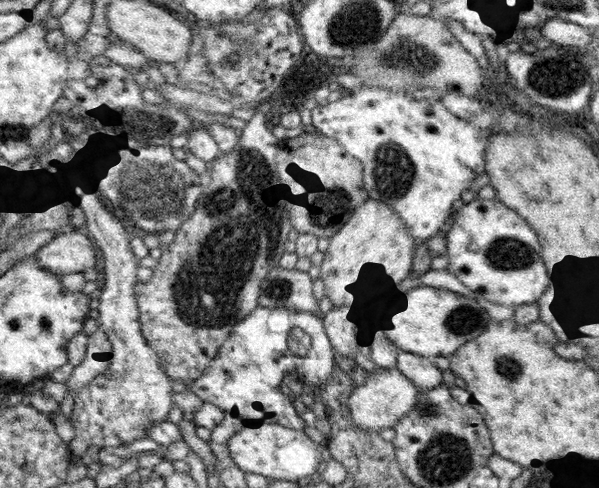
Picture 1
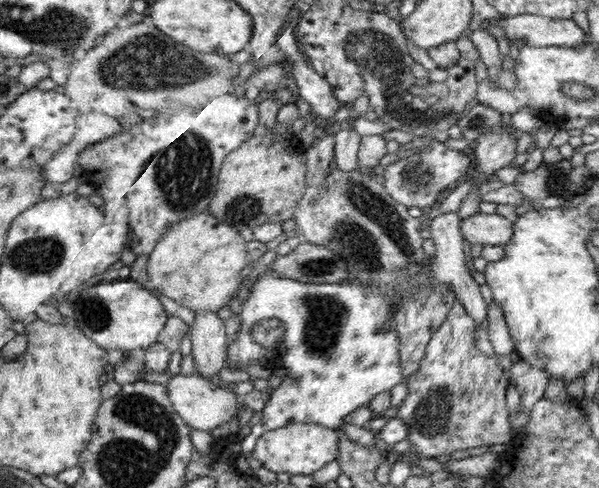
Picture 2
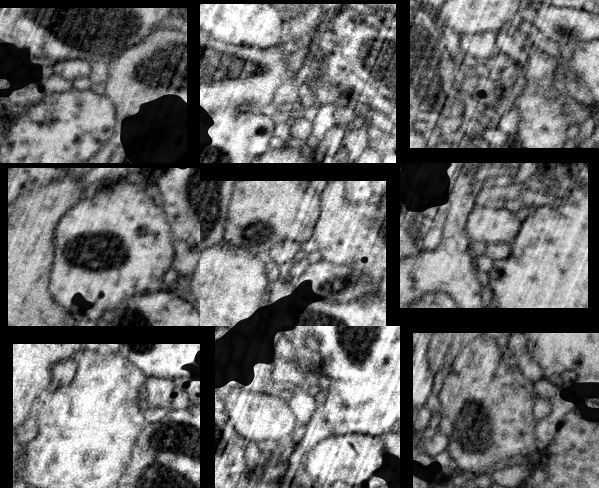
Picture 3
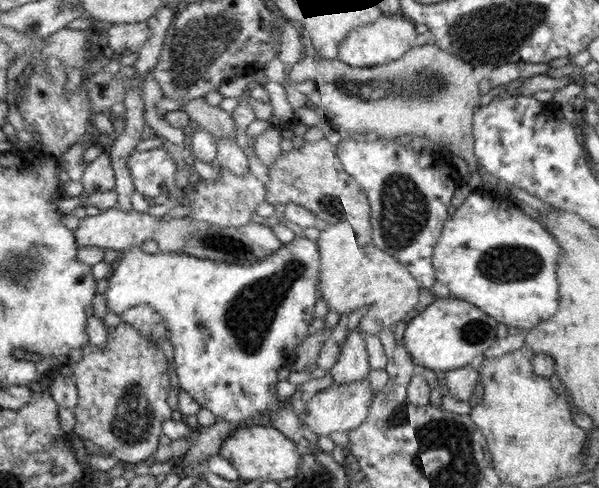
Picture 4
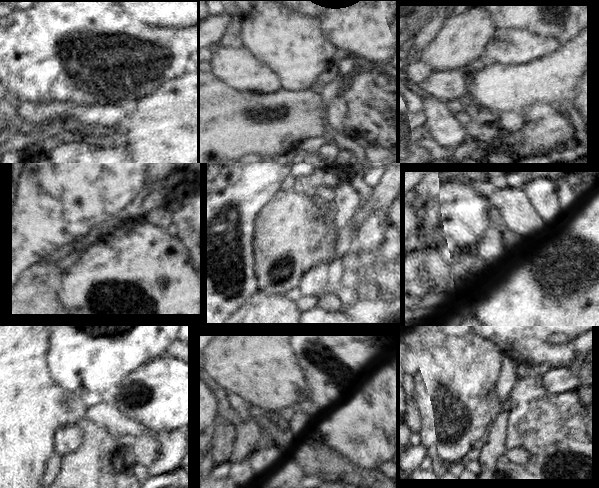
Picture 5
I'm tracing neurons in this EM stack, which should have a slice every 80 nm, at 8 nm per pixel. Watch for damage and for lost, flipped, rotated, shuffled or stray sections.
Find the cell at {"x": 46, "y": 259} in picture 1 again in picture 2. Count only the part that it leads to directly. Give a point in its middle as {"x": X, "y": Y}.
{"x": 486, "y": 230}

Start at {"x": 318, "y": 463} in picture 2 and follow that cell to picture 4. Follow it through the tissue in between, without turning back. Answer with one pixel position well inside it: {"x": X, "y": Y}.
{"x": 260, "y": 453}

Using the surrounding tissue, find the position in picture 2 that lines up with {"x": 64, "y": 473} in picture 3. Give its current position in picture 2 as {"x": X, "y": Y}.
{"x": 25, "y": 448}

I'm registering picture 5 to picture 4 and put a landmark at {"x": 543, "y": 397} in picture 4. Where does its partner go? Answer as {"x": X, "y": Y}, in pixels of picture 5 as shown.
{"x": 64, "y": 473}

